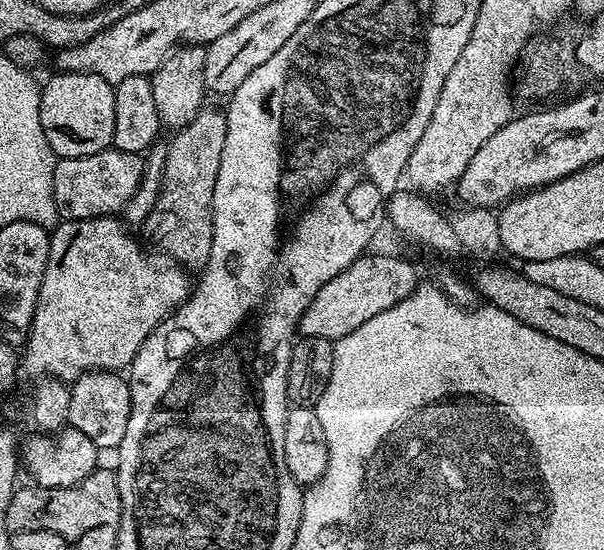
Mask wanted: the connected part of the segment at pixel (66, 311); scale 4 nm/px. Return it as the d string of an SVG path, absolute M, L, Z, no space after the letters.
M105 216L102 218L70 218L61 221L51 231L48 239L48 263L46 272L42 276L42 284L38 292L38 300L32 317L32 327L28 330L28 336L22 346L22 370L28 374L44 374L48 378L59 378L61 380L75 380L83 374L93 372L120 372L132 365L132 357L138 352L138 348L154 332L154 328L163 322L176 309L187 300L190 293L189 275L179 265L167 264L168 266L151 266L144 250L131 238L132 235L119 217Z

